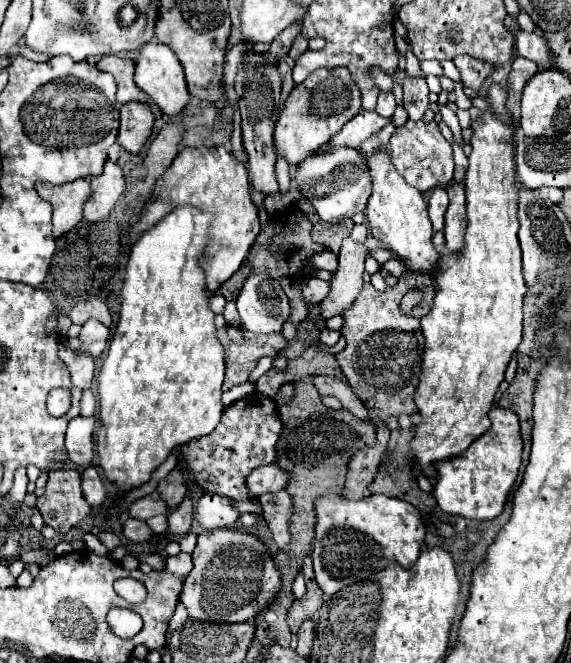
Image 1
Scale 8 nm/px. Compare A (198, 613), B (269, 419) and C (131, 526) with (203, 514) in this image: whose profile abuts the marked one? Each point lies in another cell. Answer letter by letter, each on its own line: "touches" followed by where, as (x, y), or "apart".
A: touches (217, 529)
B: touches (219, 495)
C: apart

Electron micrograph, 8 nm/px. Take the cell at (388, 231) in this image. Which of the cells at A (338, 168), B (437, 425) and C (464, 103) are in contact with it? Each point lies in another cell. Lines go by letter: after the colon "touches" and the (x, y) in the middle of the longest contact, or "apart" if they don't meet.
A: touches (370, 181)
B: touches (437, 265)
C: apart

